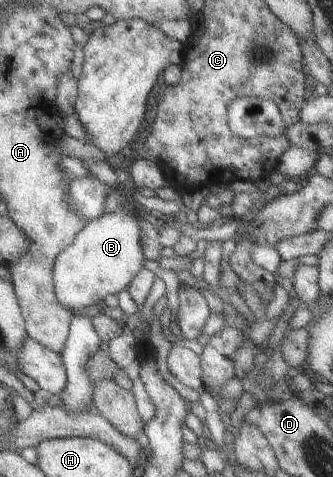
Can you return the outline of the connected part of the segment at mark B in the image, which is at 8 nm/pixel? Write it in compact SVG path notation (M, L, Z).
M119 207L117 211L102 213L97 219L87 222L85 227L75 234L52 263L52 284L55 299L77 316L77 311L97 303L112 293L126 289L131 277L141 269L144 257L139 245L139 225L136 214Z

